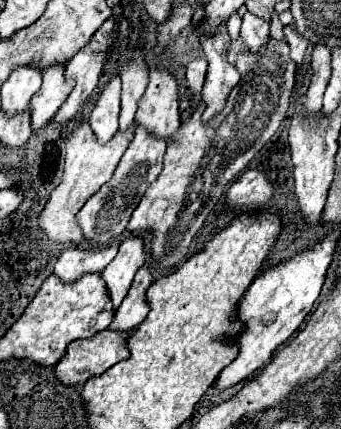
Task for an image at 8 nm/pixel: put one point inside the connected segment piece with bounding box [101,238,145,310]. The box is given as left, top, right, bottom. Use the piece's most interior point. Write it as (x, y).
(118, 276)

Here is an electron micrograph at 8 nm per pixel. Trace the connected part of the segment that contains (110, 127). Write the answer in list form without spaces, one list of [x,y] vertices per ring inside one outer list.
[[[113,76],[113,80],[101,92],[97,106],[93,108],[91,118],[89,118],[91,130],[101,144],[107,144],[117,132],[119,98],[121,98],[121,80],[119,76]]]

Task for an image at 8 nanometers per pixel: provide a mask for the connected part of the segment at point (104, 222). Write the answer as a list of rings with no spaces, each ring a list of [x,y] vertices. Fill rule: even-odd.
[[[141,128],[135,130],[135,138],[131,140],[127,152],[123,154],[121,164],[117,166],[113,178],[107,184],[103,184],[77,214],[77,222],[83,230],[83,238],[89,240],[93,248],[105,248],[111,244],[111,240],[117,240],[125,232],[125,224],[129,222],[133,208],[137,208],[137,200],[141,200],[147,186],[157,180],[163,168],[165,148],[167,144],[161,144],[161,140],[149,140],[149,136],[141,132]]]

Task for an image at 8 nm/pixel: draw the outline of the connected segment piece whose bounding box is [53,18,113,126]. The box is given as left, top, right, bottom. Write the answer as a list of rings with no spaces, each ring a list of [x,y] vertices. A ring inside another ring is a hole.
[[[105,20],[103,26],[93,34],[93,38],[67,62],[65,66],[65,74],[67,78],[75,78],[75,86],[71,90],[71,94],[67,96],[63,108],[55,114],[53,122],[63,126],[69,124],[71,120],[75,120],[79,108],[85,104],[85,100],[93,94],[93,90],[97,88],[101,70],[103,70],[103,50],[109,44],[109,36],[113,30],[113,20]]]

